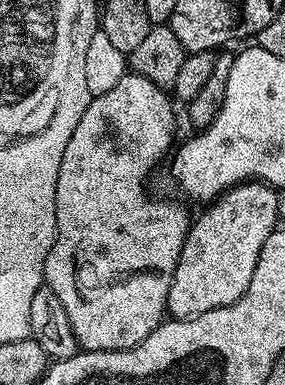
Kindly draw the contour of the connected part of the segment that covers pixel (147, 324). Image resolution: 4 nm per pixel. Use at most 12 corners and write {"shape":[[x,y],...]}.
{"shape":[[128,71],[57,171],[43,280],[84,350],[165,320],[193,220],[147,194],[172,98]]}

